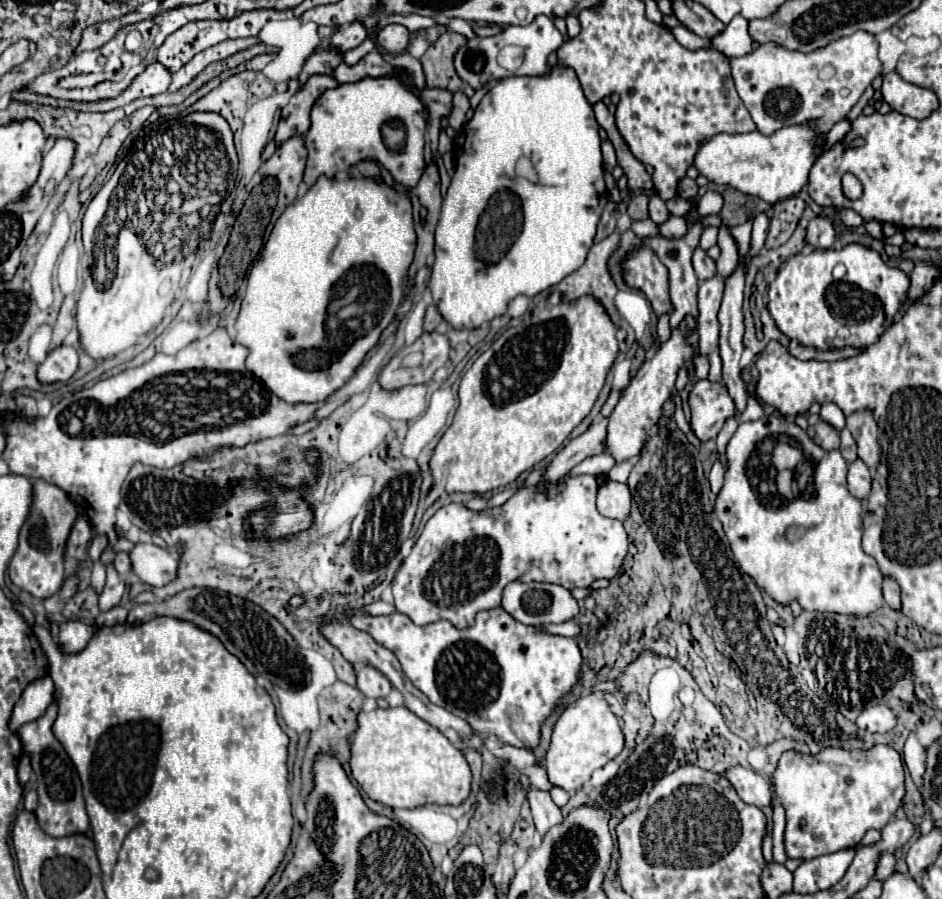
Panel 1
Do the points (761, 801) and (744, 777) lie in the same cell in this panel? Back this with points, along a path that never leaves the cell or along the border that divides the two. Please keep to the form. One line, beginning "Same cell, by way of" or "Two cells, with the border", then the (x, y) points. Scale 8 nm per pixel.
Same cell, by way of (759, 784)

